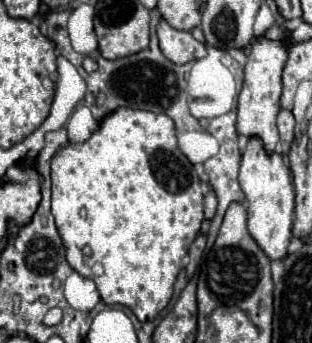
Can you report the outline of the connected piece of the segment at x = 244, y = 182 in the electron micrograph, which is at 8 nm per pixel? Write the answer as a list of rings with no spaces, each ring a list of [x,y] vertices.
[[[251,136],[247,148],[241,156],[239,168],[239,184],[247,196],[247,214],[249,214],[249,234],[261,246],[261,250],[271,258],[279,260],[287,254],[287,246],[291,242],[291,226],[293,226],[293,204],[295,190],[291,182],[291,172],[283,164],[281,154],[267,154],[263,142],[257,136]]]

